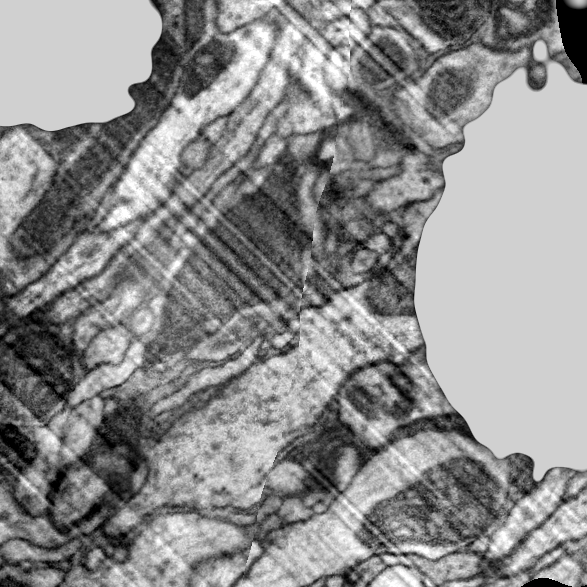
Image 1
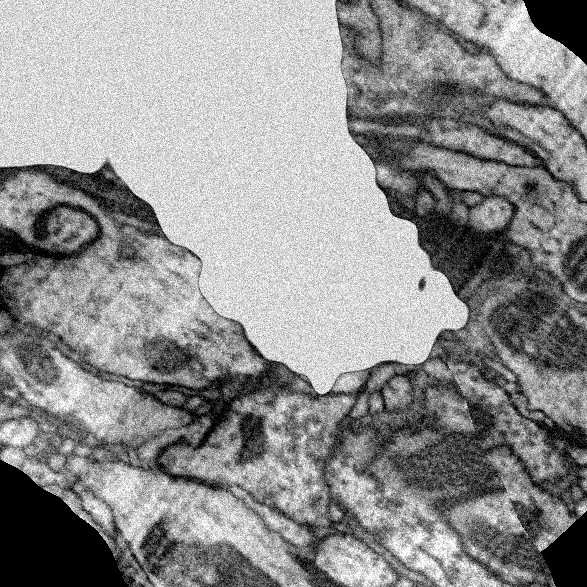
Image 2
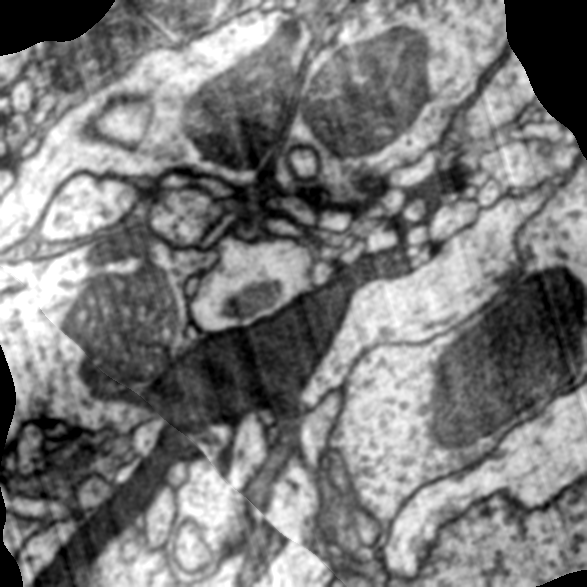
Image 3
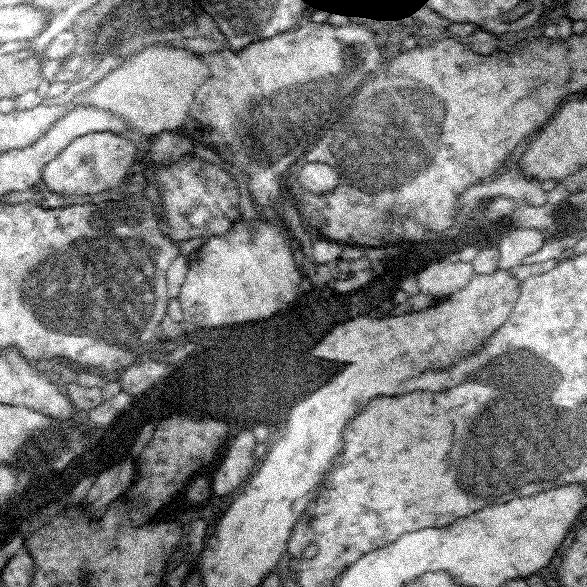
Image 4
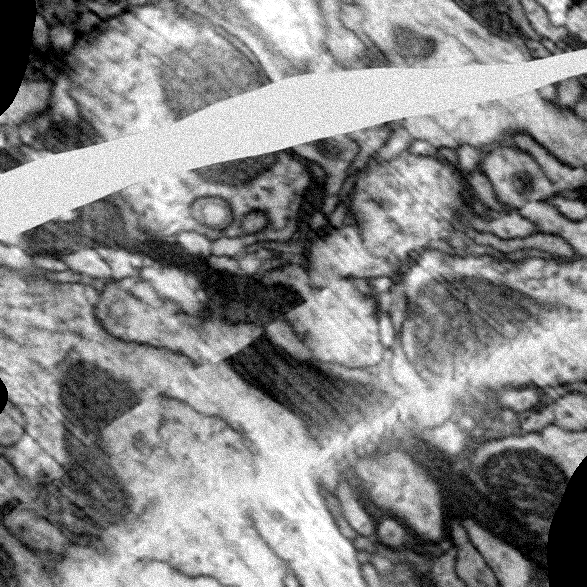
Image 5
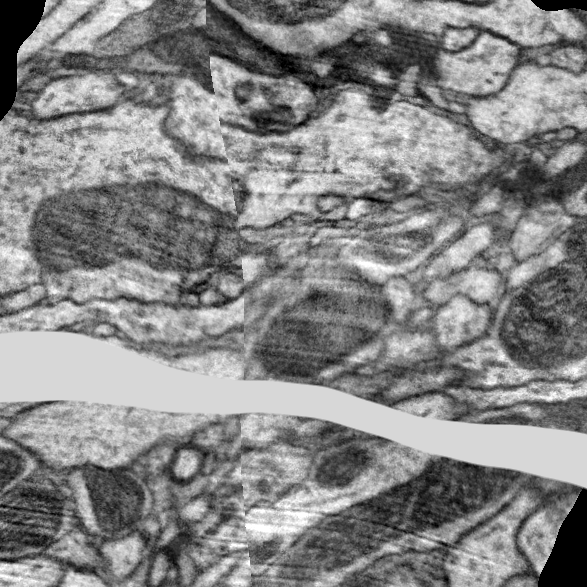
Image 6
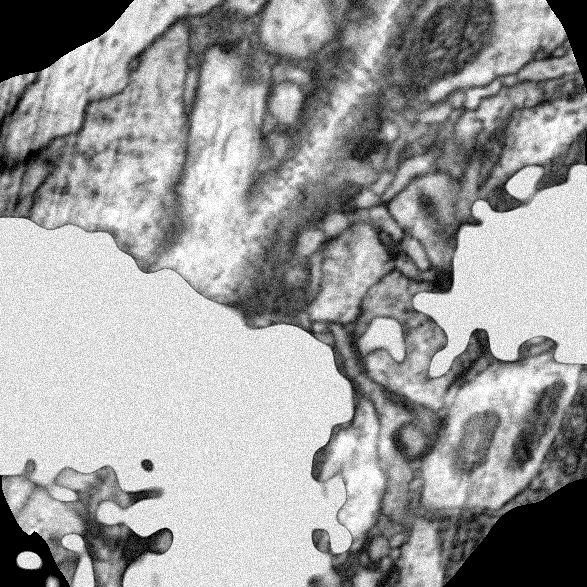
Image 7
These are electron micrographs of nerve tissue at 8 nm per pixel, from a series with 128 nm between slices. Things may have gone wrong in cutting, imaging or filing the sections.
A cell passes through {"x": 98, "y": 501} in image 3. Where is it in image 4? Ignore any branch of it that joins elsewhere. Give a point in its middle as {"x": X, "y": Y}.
{"x": 13, "y": 382}

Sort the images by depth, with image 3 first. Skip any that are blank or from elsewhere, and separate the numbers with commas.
3, 4, 5, 7, 2, 1, 6

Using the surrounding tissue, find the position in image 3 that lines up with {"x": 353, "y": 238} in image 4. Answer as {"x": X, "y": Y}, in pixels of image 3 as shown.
{"x": 347, "y": 210}

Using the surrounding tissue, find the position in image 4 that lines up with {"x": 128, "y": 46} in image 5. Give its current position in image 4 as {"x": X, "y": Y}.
{"x": 458, "y": 91}

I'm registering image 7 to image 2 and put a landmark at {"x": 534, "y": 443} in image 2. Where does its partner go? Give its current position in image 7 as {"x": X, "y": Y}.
{"x": 531, "y": 92}

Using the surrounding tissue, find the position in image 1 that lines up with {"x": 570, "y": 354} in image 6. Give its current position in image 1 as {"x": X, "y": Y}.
{"x": 4, "y": 358}

